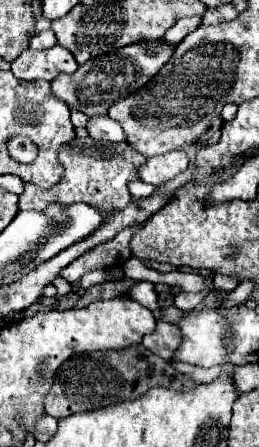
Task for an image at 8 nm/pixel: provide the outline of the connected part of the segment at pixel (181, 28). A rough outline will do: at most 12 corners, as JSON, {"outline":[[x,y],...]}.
{"outline":[[203,17],[179,19],[163,37],[177,45],[201,25]]}

